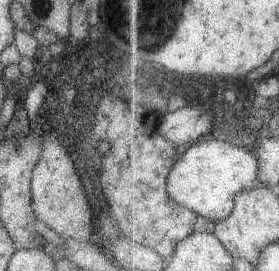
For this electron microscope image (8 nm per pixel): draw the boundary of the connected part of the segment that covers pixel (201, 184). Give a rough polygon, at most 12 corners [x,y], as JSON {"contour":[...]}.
{"contour":[[203,139],[177,160],[168,194],[210,221],[259,179],[253,149]]}

